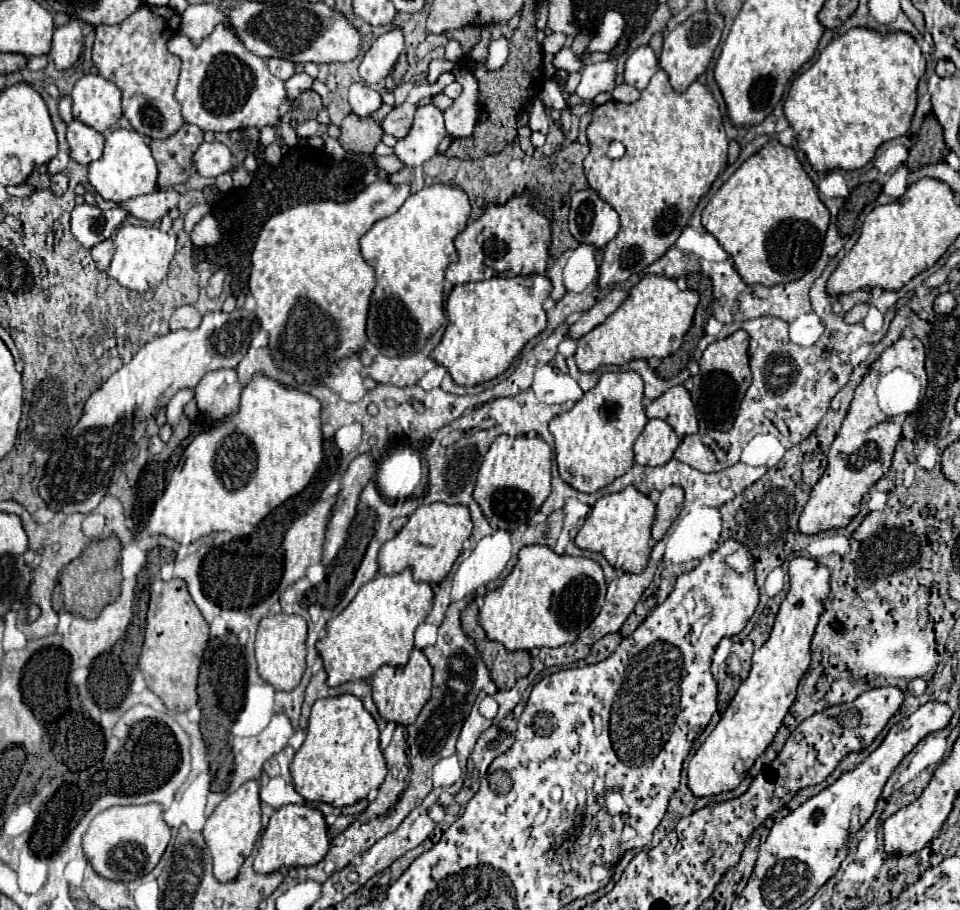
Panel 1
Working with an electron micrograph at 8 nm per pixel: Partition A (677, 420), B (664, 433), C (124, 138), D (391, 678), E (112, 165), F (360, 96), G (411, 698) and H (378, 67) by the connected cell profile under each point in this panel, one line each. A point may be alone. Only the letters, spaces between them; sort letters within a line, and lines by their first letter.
A
B
C E
D G
F
H

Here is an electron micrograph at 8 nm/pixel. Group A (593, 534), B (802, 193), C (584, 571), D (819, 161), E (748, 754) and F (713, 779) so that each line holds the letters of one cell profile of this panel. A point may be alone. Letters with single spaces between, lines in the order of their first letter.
A
B
C
D
E F

